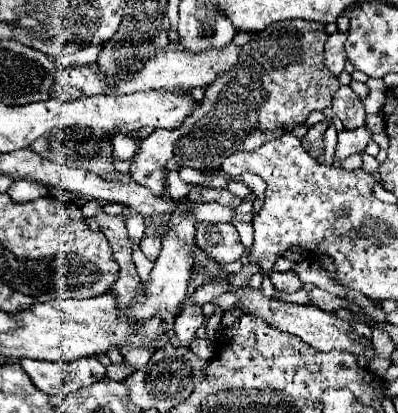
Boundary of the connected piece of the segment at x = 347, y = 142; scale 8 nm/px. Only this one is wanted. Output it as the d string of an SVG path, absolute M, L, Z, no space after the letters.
M362 126L358 130L342 130L338 134L336 158L338 160L346 160L350 154L362 152L370 140L372 140L372 132L366 126Z

